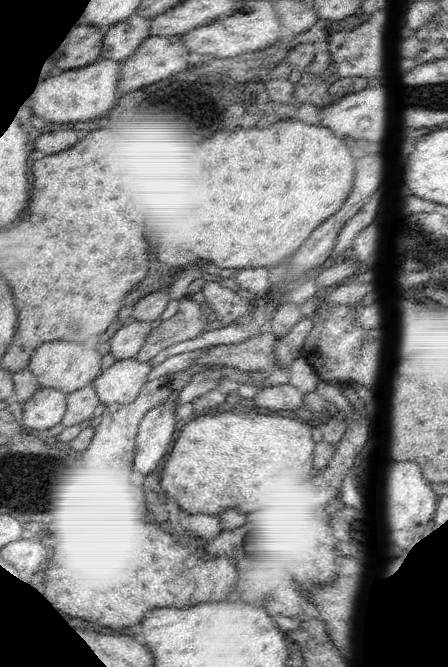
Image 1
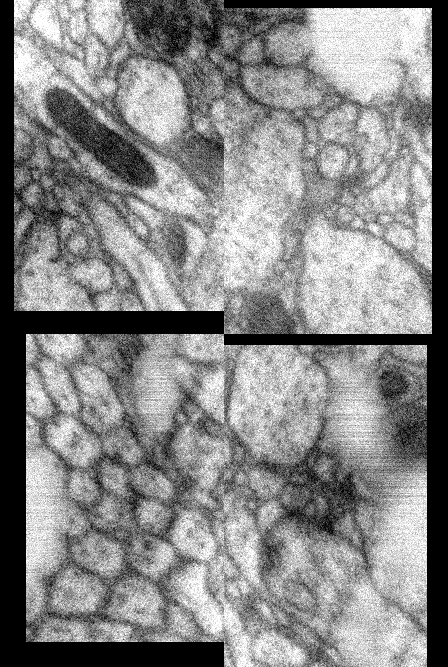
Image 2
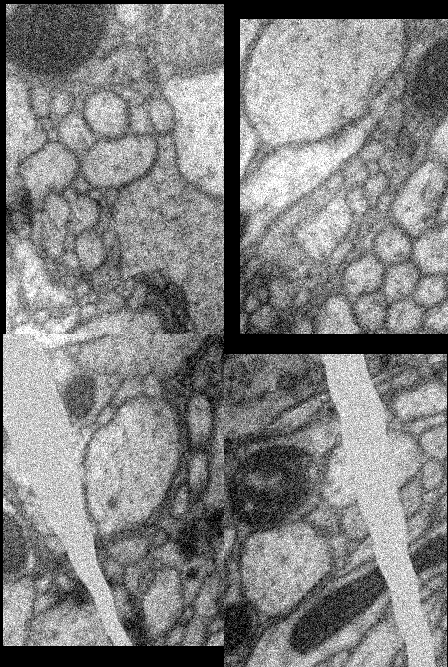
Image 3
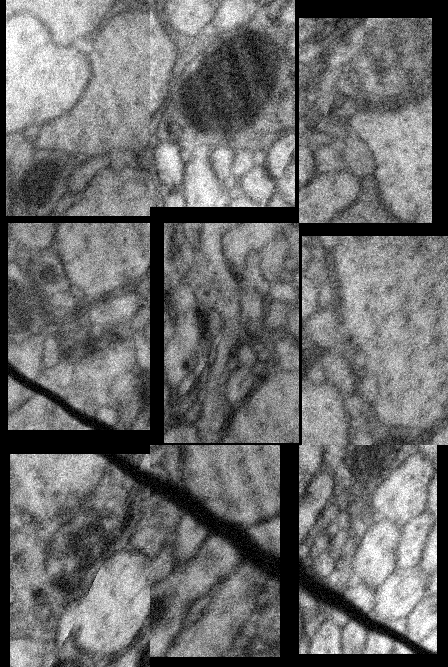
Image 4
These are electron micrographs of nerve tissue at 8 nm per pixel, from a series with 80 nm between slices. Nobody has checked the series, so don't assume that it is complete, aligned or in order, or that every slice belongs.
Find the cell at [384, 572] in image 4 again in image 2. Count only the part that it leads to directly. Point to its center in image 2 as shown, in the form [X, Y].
[102, 408]

